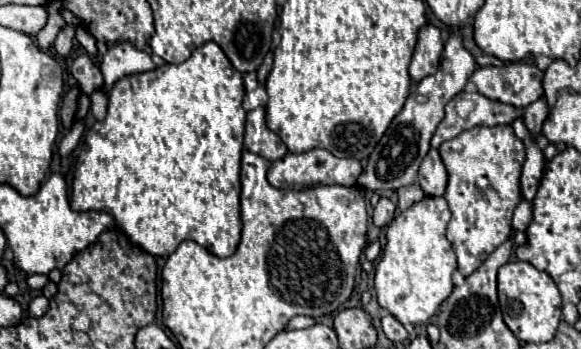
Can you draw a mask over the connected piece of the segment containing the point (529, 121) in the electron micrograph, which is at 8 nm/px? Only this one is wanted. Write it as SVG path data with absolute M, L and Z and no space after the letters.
M545 97L537 99L537 103L531 103L529 107L523 109L523 123L527 125L527 129L533 133L533 137L539 137L541 133L541 125L547 117L547 103L545 103Z

